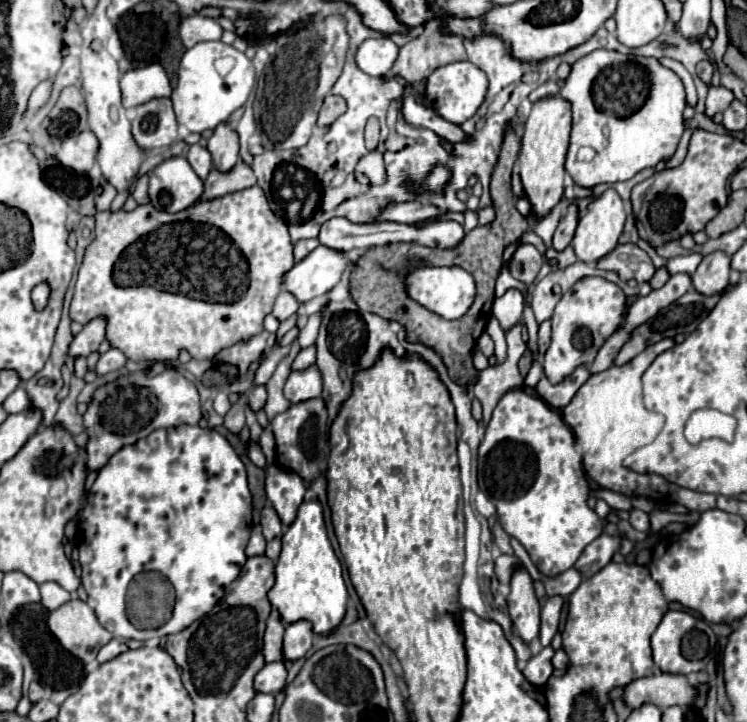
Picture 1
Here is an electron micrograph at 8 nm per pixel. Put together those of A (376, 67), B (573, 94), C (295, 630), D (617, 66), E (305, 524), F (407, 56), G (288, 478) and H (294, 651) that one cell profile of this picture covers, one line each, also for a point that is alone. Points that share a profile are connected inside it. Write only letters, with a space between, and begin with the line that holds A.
A
B D
C H
E
F
G

